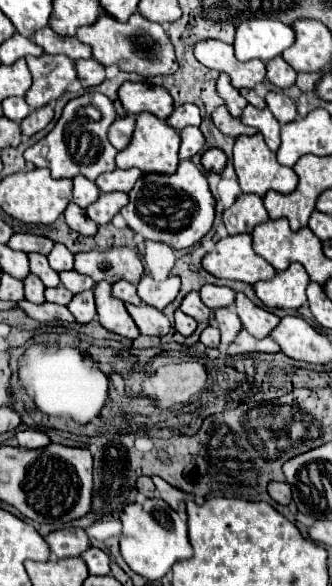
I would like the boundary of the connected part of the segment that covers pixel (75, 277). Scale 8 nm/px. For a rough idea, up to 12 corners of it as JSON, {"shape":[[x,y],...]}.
{"shape":[[75,270],[61,272],[61,284],[79,294],[91,290],[95,282]]}

